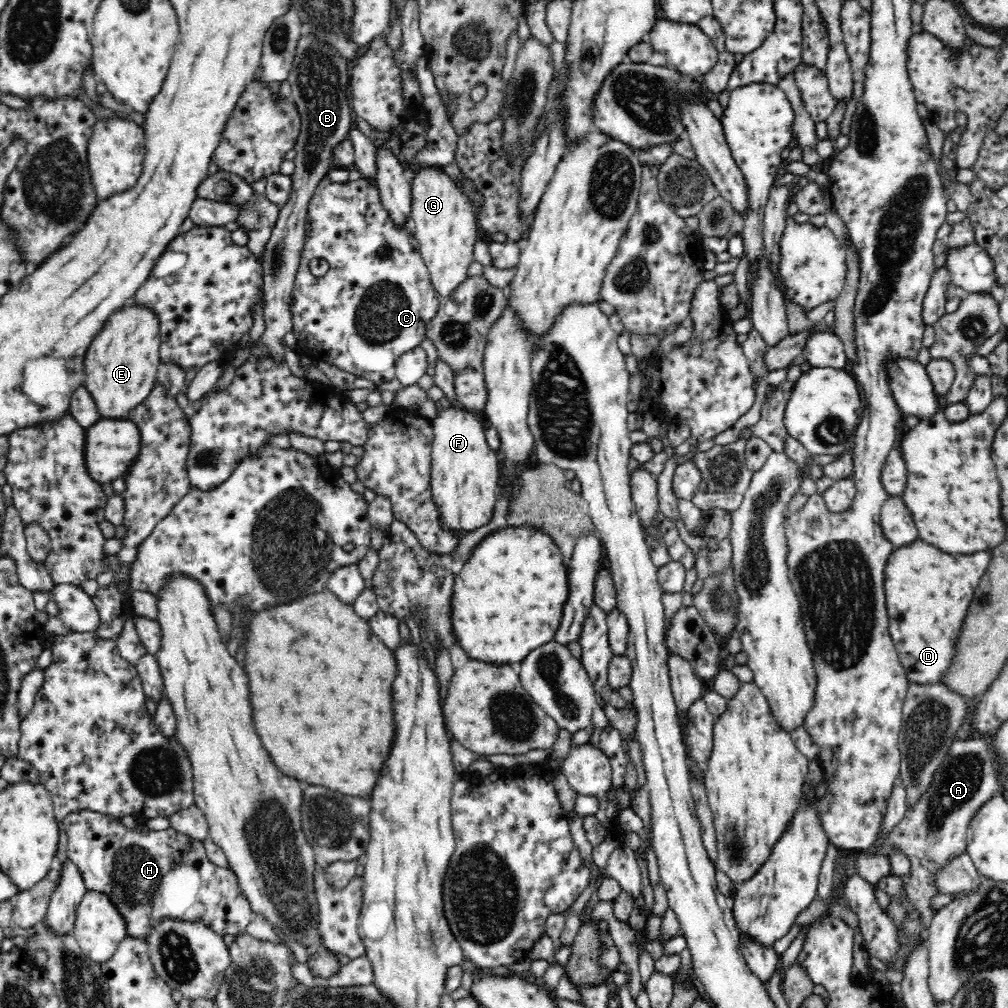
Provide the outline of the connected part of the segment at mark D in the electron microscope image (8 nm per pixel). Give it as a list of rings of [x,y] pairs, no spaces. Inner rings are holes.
[[[922,540],[897,547],[890,556],[884,572],[889,634],[893,638],[910,683],[936,685],[942,683],[944,676],[948,674],[958,652],[958,640],[966,620],[964,612],[968,612],[974,590],[978,588],[980,578],[986,572],[991,558],[991,552],[980,552],[972,556],[950,556]]]

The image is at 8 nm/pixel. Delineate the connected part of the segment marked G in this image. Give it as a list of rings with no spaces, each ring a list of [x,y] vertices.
[[[422,168],[411,179],[413,236],[420,243],[420,254],[428,267],[431,283],[440,298],[451,296],[468,278],[468,268],[474,262],[474,244],[478,242],[477,211],[468,196],[453,184],[453,180],[437,168]]]

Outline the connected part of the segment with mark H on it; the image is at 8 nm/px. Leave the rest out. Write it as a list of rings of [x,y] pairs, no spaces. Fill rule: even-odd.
[[[82,810],[72,812],[62,820],[67,834],[67,858],[82,875],[88,891],[104,893],[125,919],[127,936],[147,940],[162,920],[201,922],[221,937],[244,932],[252,920],[253,912],[248,901],[237,888],[235,874],[210,862],[202,841],[168,827],[151,830],[141,823],[140,828],[126,828],[120,819],[106,814]]]

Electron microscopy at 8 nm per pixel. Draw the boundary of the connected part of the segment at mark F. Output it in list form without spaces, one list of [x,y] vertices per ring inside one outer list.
[[[446,405],[438,410],[432,422],[431,490],[432,501],[440,515],[440,527],[455,536],[468,536],[492,522],[496,508],[496,494],[500,489],[499,457],[485,441],[482,415],[464,410],[457,405]]]

